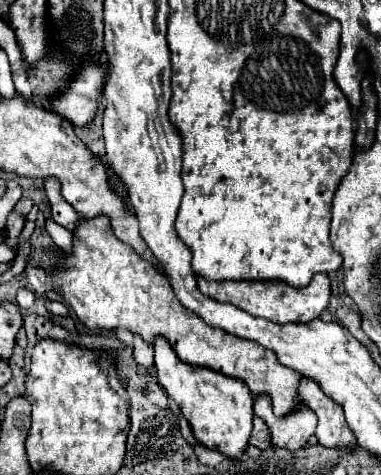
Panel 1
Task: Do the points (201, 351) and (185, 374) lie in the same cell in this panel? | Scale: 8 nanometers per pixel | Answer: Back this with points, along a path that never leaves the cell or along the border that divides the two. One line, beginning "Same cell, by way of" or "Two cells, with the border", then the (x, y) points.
Two cells, with the border (163, 338), (169, 346), (172, 346), (174, 353), (176, 353), (177, 358), (181, 359), (181, 362), (213, 369), (228, 377), (232, 377)

